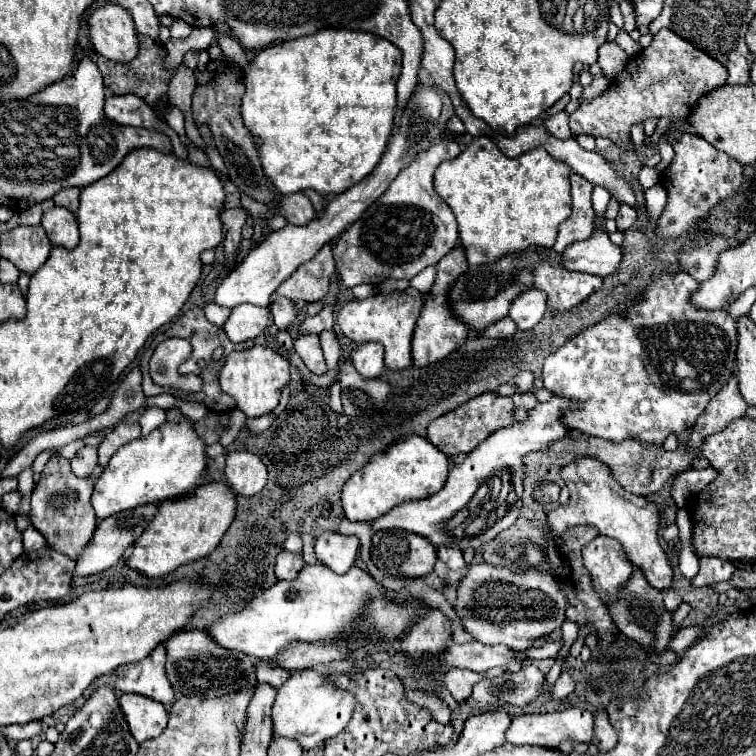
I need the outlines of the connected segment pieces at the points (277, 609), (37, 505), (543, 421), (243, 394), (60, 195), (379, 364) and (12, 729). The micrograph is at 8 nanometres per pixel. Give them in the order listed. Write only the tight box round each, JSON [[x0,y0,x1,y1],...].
[[205,566,393,658],[31,458,97,560],[371,398,573,550],[219,344,289,418],[53,188,81,212],[351,342,383,378],[3,720,43,740]]

